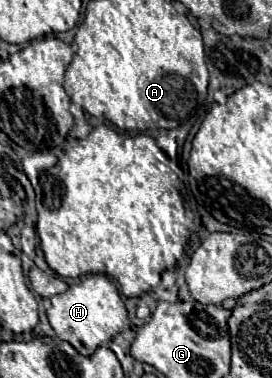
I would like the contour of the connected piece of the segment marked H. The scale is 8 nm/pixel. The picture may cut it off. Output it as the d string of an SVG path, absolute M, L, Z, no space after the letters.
M87 275L77 285L71 285L65 293L59 293L59 295L51 297L49 301L51 301L51 305L47 309L47 317L49 317L51 327L55 329L59 339L69 341L81 355L91 355L99 345L111 341L117 333L123 333L129 329L129 315L127 315L125 303L119 297L115 283L107 275Z

